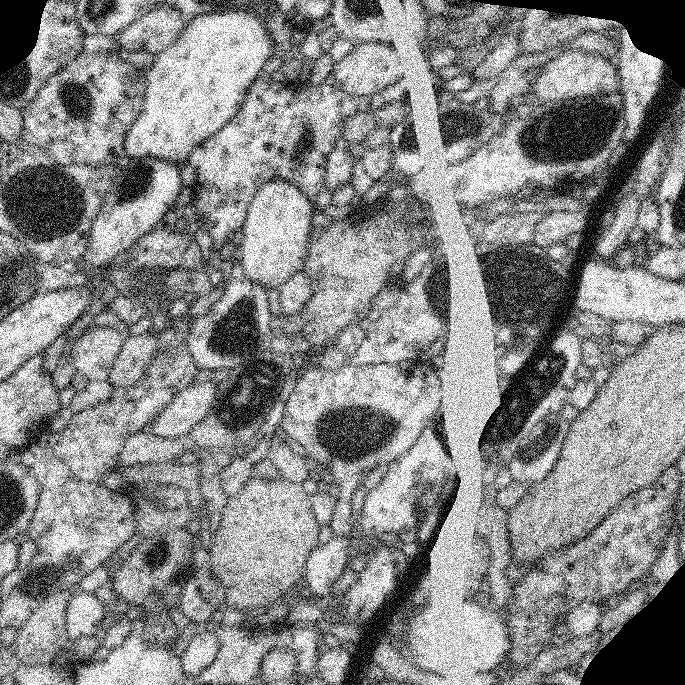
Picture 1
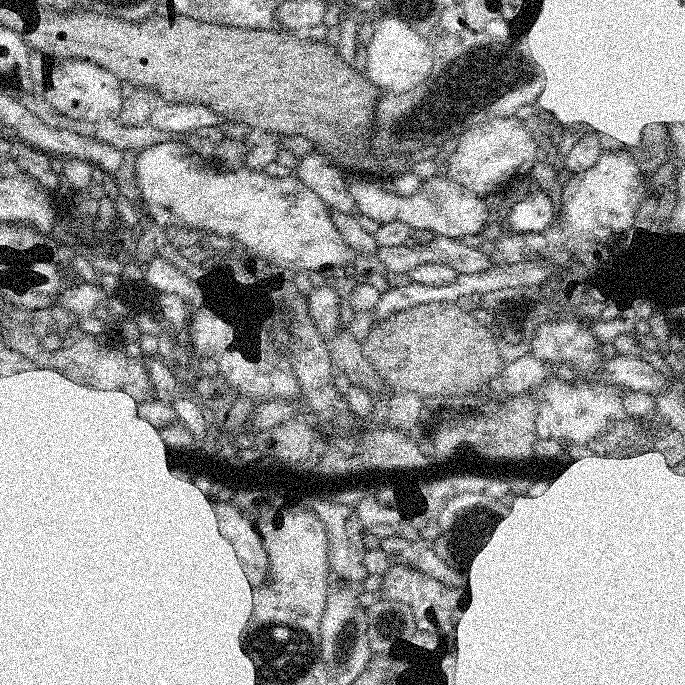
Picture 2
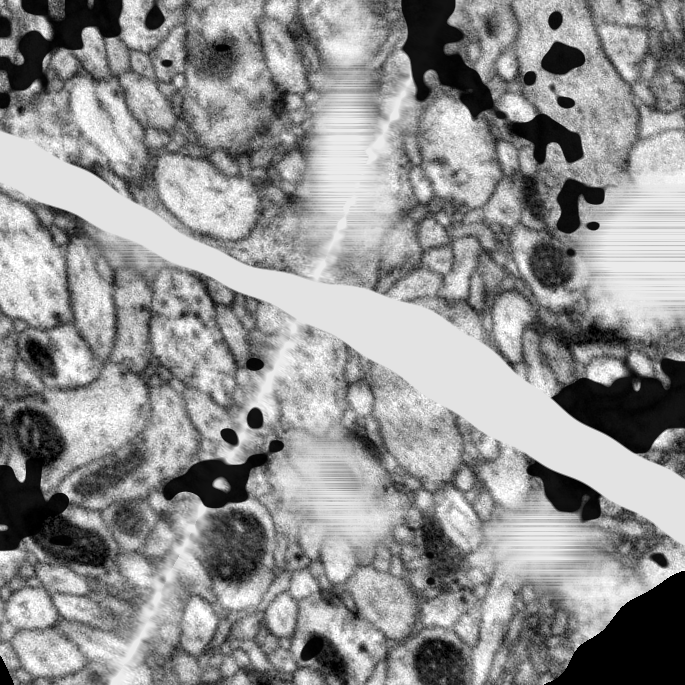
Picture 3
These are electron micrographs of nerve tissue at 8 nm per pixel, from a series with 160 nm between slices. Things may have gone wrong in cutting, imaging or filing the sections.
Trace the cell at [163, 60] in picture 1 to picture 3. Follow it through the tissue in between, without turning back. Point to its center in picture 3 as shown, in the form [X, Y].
[25, 268]

